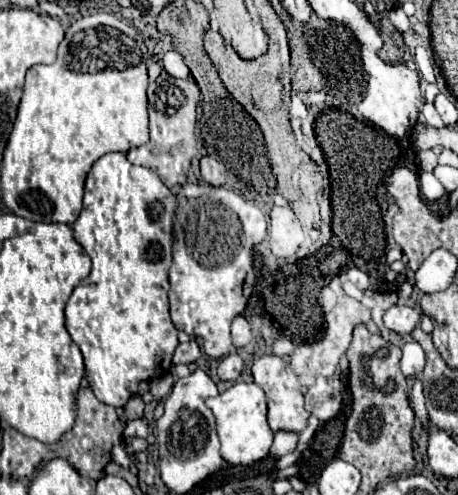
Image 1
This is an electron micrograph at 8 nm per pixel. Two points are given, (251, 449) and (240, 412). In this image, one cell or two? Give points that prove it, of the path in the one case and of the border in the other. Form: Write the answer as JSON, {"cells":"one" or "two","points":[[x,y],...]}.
{"cells":"one","points":[[242,431]]}

